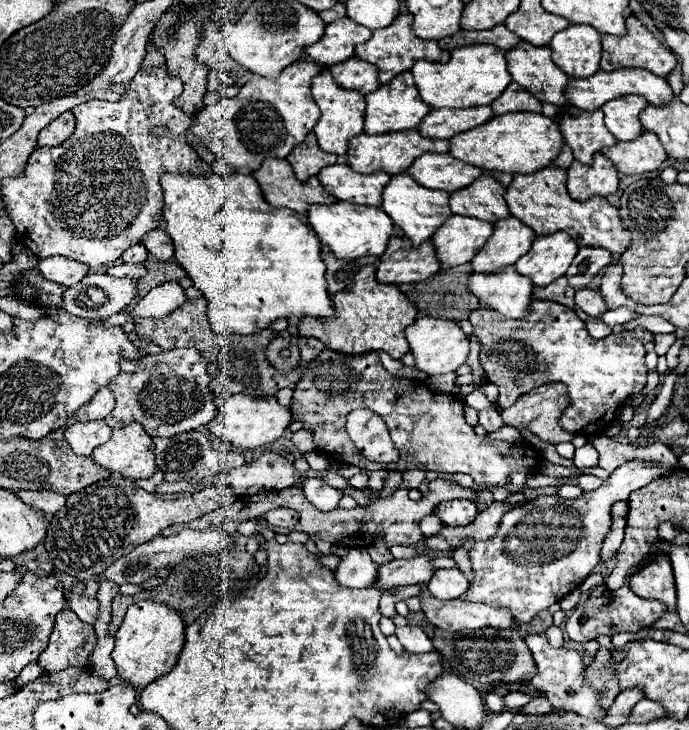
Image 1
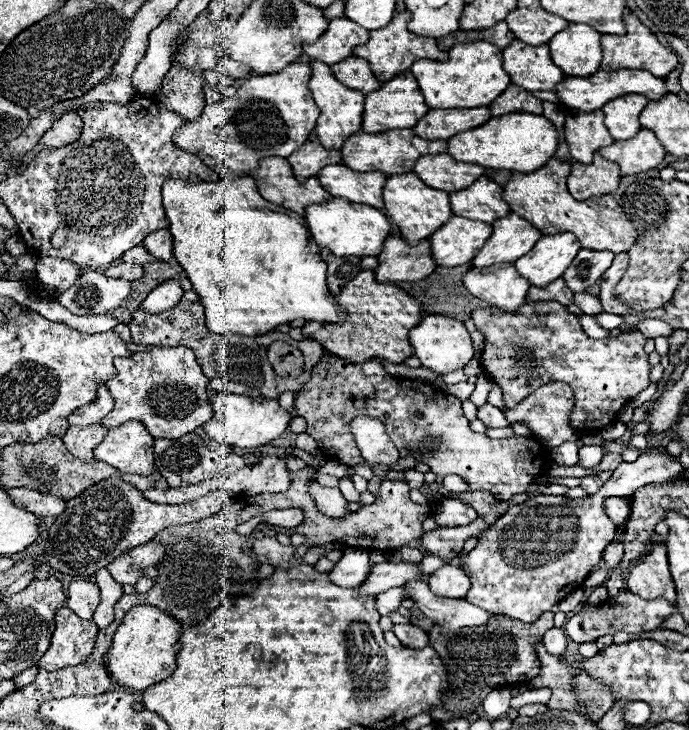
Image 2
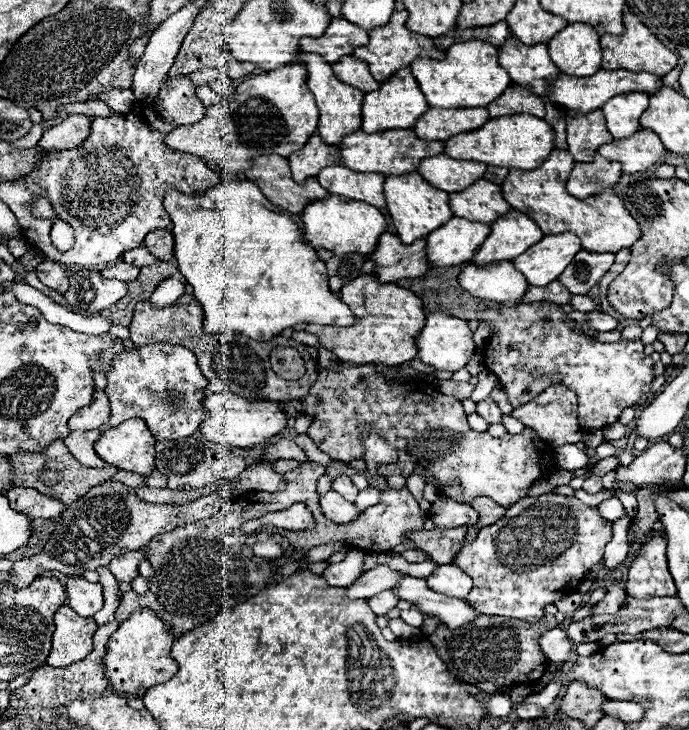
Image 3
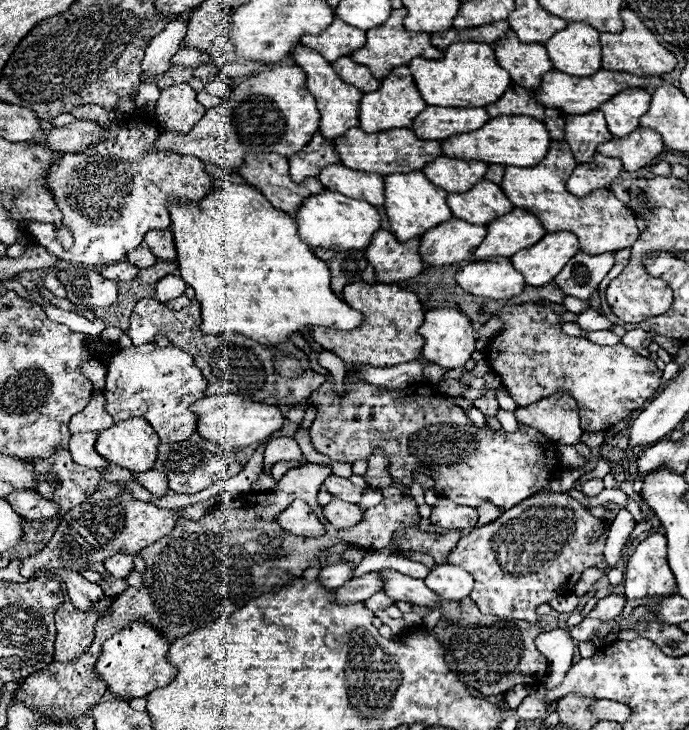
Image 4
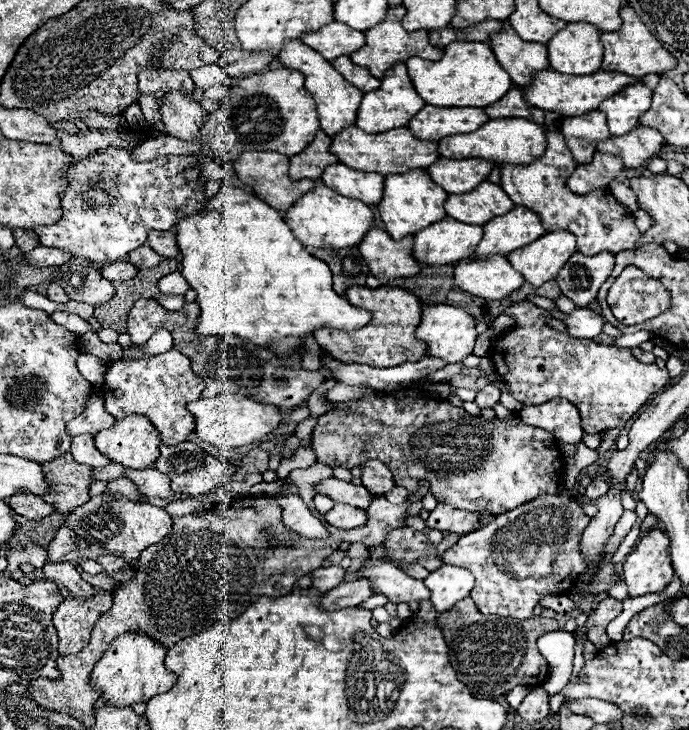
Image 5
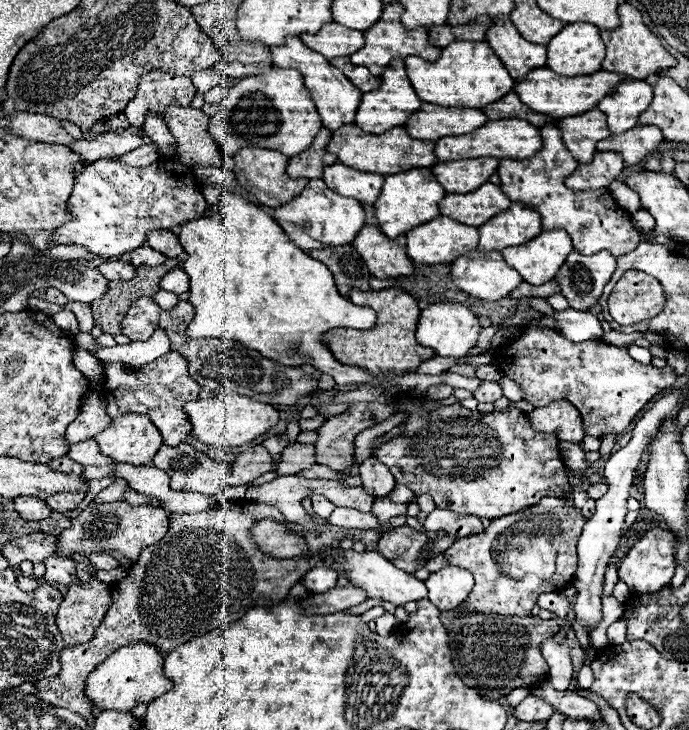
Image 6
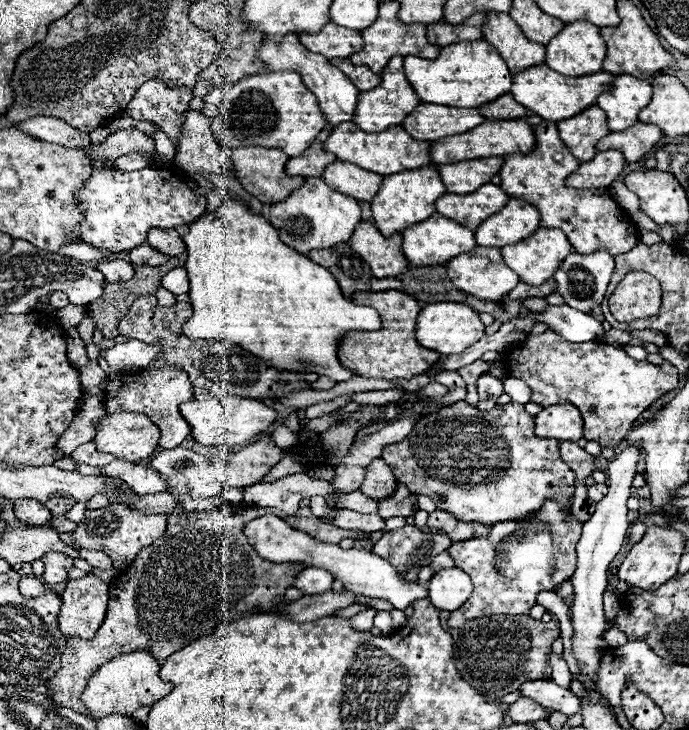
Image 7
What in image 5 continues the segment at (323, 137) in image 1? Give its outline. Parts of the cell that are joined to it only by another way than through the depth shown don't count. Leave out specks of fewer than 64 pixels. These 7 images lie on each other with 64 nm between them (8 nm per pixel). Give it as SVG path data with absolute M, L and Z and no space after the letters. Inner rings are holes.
M288 40L284 44L284 48L280 50L280 54L276 56L276 60L284 66L284 68L294 68L302 74L306 74L306 90L312 94L316 106L318 106L318 118L320 118L320 128L324 132L328 132L330 136L334 136L336 132L340 132L346 126L352 126L356 122L356 114L358 114L358 106L362 102L362 92L352 86L350 82L346 82L342 78L340 72L336 72L328 60L324 60L318 52L312 52L312 48L308 48L306 44L302 44L300 40Z

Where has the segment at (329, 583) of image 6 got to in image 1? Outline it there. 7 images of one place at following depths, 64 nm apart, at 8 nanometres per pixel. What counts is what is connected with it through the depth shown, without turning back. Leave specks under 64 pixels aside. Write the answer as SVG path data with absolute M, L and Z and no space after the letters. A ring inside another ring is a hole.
M350 548L350 552L340 560L334 570L340 586L348 588L370 588L376 580L378 564L370 560L366 548Z

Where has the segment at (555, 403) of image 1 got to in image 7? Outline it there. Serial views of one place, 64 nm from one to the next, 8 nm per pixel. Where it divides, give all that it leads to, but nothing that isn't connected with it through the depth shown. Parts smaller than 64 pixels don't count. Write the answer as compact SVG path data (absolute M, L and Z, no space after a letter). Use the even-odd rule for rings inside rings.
M560 402L536 414L536 436L578 442L582 438L582 414L570 402Z

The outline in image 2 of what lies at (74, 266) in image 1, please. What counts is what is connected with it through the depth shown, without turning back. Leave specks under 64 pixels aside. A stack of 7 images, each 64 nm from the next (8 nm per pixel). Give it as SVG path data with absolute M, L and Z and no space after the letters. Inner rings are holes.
M40 258L36 262L36 278L46 286L56 288L58 292L64 292L78 278L78 266L66 260Z

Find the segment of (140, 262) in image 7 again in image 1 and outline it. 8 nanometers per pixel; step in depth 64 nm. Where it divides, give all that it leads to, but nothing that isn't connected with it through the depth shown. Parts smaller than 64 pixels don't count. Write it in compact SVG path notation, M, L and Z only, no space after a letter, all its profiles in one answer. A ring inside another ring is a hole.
M134 244L132 248L128 248L124 254L122 254L122 260L126 264L140 264L140 262L146 262L148 260L148 250L142 246L142 244Z

